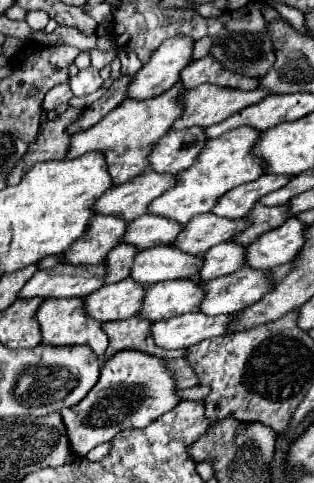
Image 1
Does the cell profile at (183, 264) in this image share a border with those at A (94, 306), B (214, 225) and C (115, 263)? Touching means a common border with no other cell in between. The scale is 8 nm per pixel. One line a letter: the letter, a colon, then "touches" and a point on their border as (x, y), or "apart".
A: touches (137, 281)
B: touches (185, 251)
C: touches (133, 263)

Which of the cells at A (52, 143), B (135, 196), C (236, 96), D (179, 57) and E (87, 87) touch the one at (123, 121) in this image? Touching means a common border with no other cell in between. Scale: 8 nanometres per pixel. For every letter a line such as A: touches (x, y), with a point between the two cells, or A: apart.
A: touches (69, 147)
B: touches (133, 178)
C: touches (182, 110)
D: touches (153, 95)
E: apart

